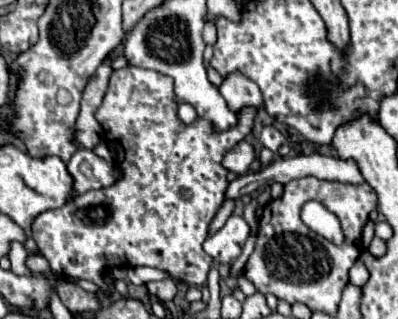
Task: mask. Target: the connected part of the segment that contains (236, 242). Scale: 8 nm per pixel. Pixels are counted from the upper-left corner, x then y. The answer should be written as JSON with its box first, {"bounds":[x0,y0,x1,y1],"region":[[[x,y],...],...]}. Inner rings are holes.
{"bounds":[204,215,248,263],"region":[[[230,215],[226,225],[204,241],[204,251],[218,263],[232,263],[240,257],[248,235],[248,223],[240,215]]]}

